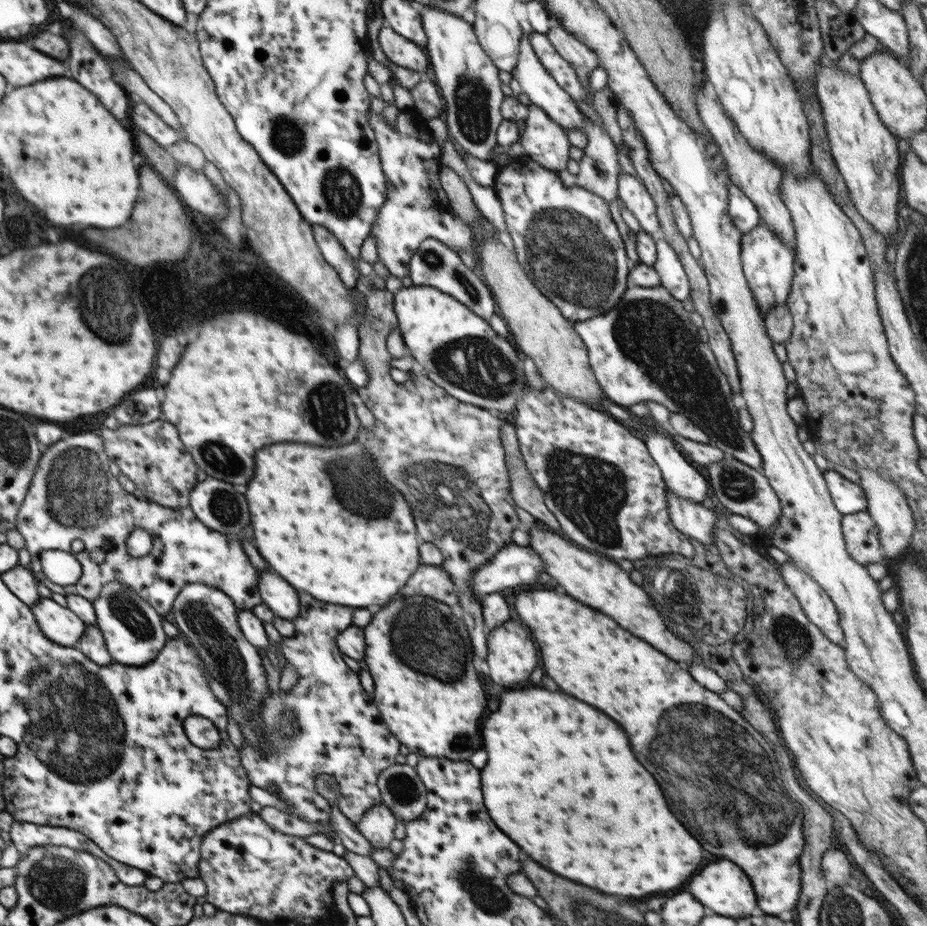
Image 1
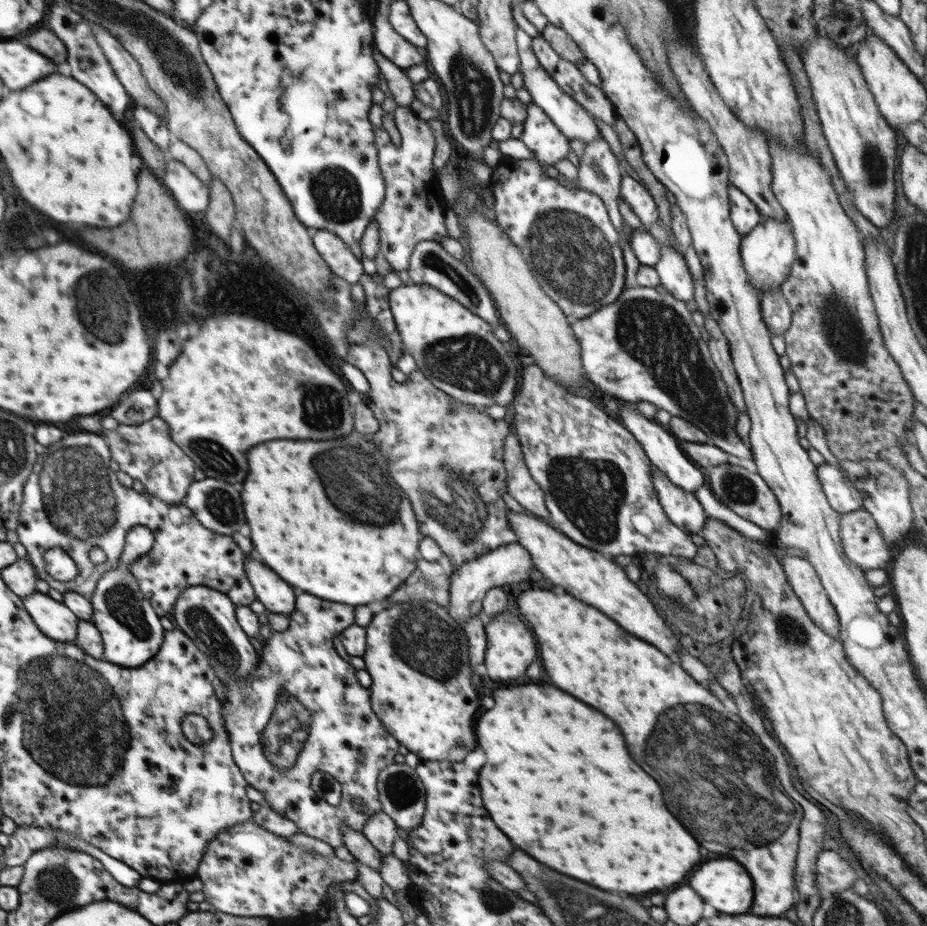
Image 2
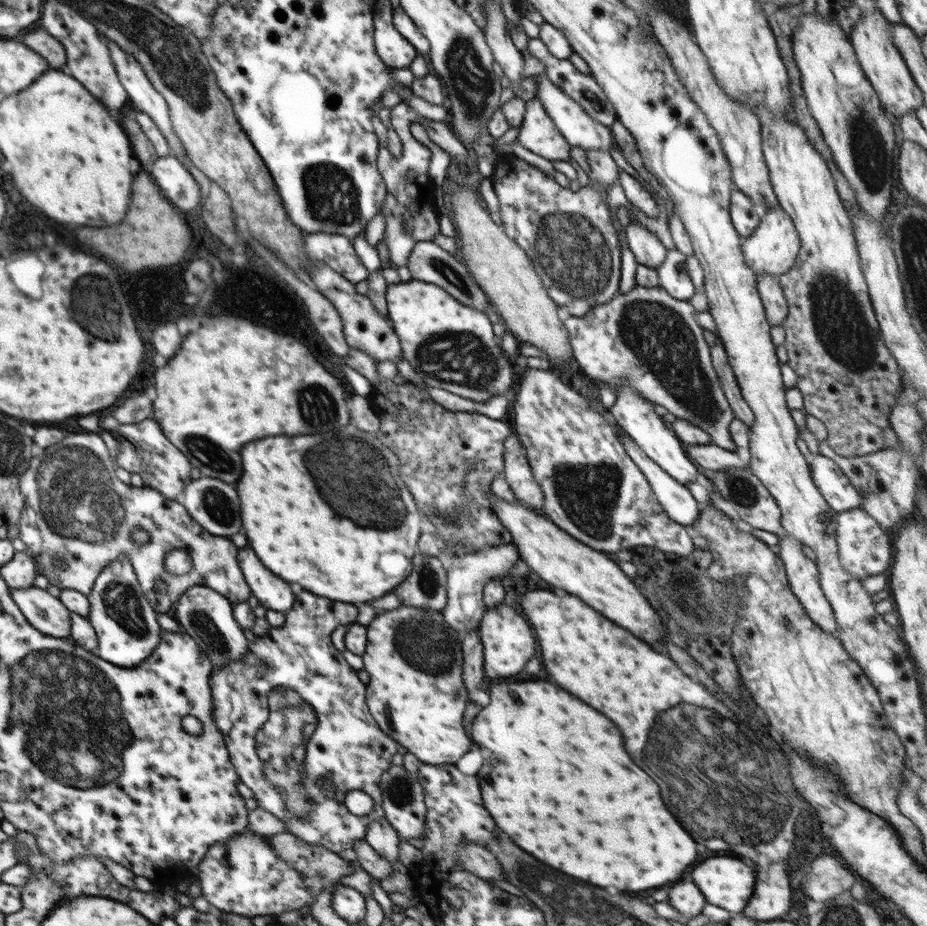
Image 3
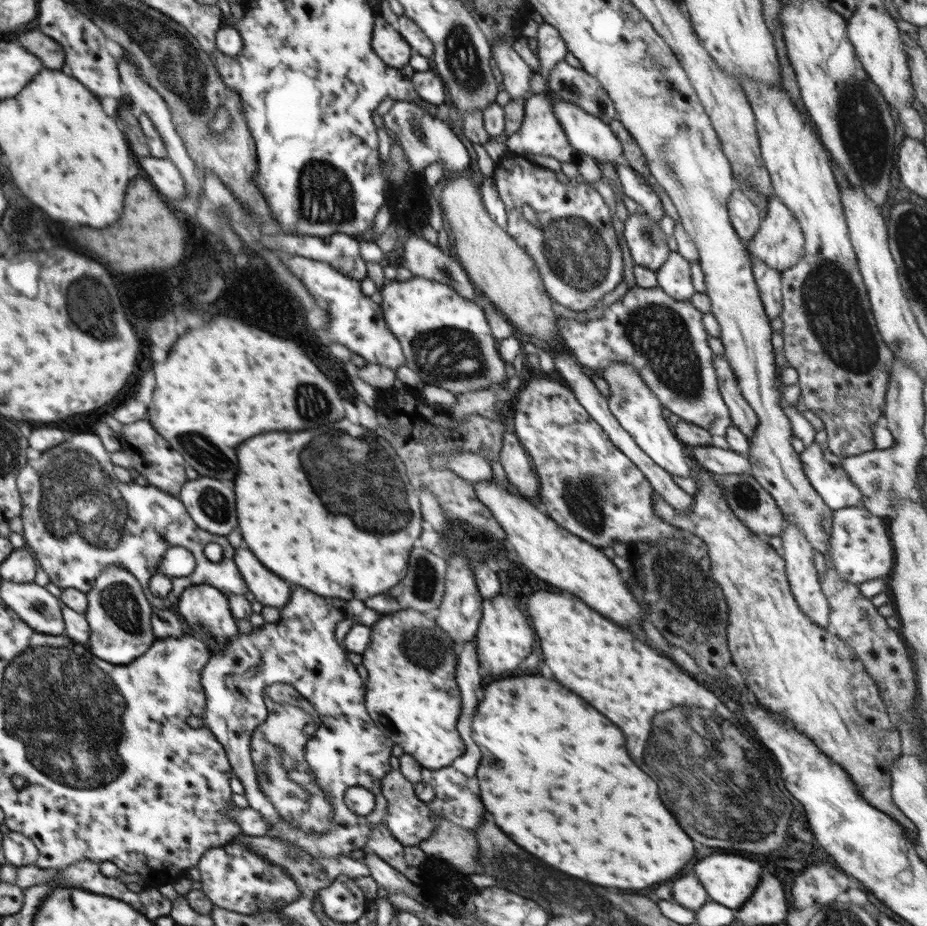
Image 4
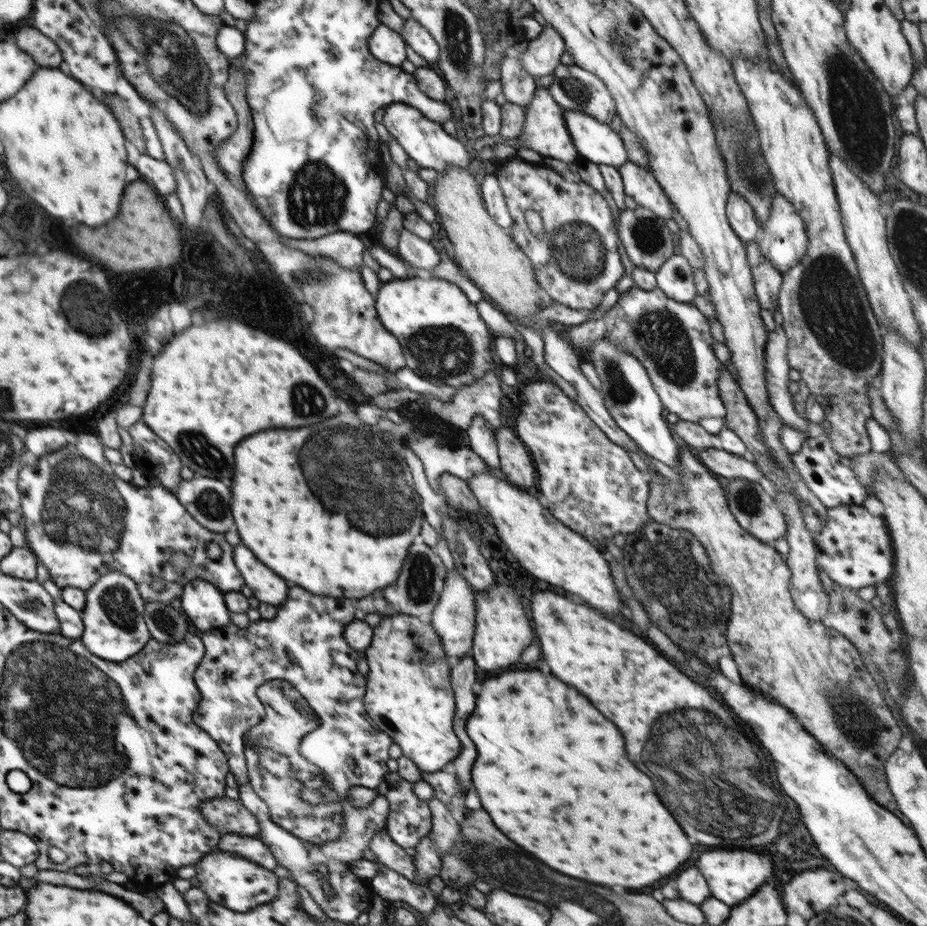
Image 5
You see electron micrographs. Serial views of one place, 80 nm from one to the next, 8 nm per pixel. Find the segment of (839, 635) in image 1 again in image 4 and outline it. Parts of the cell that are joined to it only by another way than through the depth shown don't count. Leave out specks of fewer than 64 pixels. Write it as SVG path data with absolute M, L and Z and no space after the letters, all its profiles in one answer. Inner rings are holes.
M785 523L785 529L779 537L782 539L782 546L784 547L782 558L785 560L785 571L791 594L796 599L800 610L802 610L814 624L829 628L831 610L826 595L824 595L822 591L821 579L818 577L818 572L814 565L814 554L812 553L813 546L804 538L804 535L795 524Z

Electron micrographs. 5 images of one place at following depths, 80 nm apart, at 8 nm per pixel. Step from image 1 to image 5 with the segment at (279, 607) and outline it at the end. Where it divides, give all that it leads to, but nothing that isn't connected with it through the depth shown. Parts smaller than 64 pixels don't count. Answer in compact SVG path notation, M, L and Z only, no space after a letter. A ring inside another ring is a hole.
M246 546L233 547L233 559L240 570L245 585L252 590L259 602L279 606L288 596L286 582L276 576L270 568L266 568Z

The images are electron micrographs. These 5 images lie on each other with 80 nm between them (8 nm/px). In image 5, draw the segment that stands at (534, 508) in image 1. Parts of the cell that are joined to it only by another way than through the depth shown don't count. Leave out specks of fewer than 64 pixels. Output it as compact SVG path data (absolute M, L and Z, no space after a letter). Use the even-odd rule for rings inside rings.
M496 427L495 438L502 472L510 484L522 490L530 490L534 485L533 458L526 445L510 427Z

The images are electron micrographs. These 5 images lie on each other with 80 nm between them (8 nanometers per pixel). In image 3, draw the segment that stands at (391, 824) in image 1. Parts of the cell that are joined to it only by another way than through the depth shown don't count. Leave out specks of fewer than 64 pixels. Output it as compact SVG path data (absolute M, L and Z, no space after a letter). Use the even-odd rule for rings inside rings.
M385 816L373 820L368 825L364 839L380 856L389 860L390 863L400 861L398 858L398 845L402 838Z

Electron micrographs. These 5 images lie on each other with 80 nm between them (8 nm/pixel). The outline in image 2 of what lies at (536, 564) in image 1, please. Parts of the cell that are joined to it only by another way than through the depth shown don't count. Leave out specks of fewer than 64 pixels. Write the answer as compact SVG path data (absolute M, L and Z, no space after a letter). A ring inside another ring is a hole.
M510 543L490 550L474 560L467 560L460 568L454 568L450 576L451 617L464 626L465 620L474 615L482 616L483 597L492 588L504 588L504 584L516 584L530 578L530 570L535 568L529 552L520 543Z

